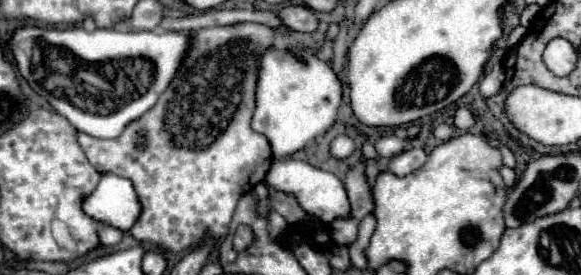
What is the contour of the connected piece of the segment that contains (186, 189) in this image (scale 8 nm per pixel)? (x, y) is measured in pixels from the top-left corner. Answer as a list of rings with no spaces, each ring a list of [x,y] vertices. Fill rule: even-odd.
[[[238,23],[192,31],[190,35],[192,49],[170,83],[172,87],[160,95],[150,111],[132,121],[120,137],[98,139],[80,131],[76,133],[82,151],[98,173],[114,173],[134,183],[142,203],[142,215],[130,229],[130,235],[140,243],[152,243],[170,253],[200,247],[206,237],[212,237],[214,241],[224,237],[238,199],[252,191],[254,183],[260,183],[272,165],[268,139],[250,127],[258,59],[262,51],[272,45],[272,29],[260,23]],[[138,137],[146,137],[144,147],[138,143]]]

